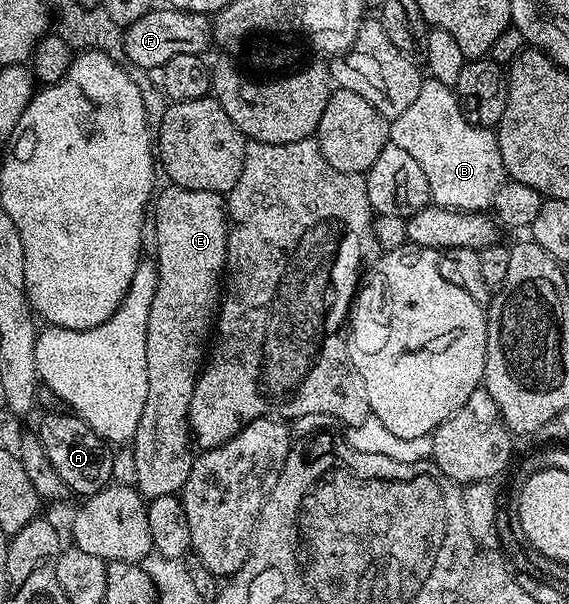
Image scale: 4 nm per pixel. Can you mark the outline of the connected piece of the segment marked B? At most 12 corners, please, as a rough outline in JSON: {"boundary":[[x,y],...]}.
{"boundary":[[423,79],[390,120],[437,207],[485,213],[504,179],[497,135]]}

